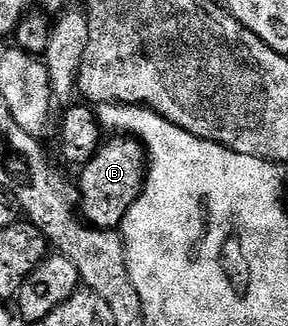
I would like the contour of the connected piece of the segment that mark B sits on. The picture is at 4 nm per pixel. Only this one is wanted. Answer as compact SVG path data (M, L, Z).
M117 134L114 137L114 140L106 139L94 156L80 169L79 212L84 223L94 228L120 229L127 218L127 210L131 210L145 185L145 145L136 136Z

